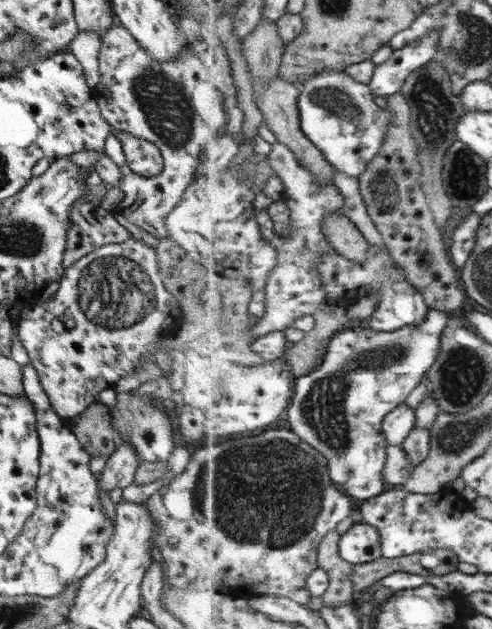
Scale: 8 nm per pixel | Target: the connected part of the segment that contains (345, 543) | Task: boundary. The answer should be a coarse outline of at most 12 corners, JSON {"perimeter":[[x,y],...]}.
{"perimeter":[[354,523],[341,536],[353,566],[383,558],[381,534]]}

